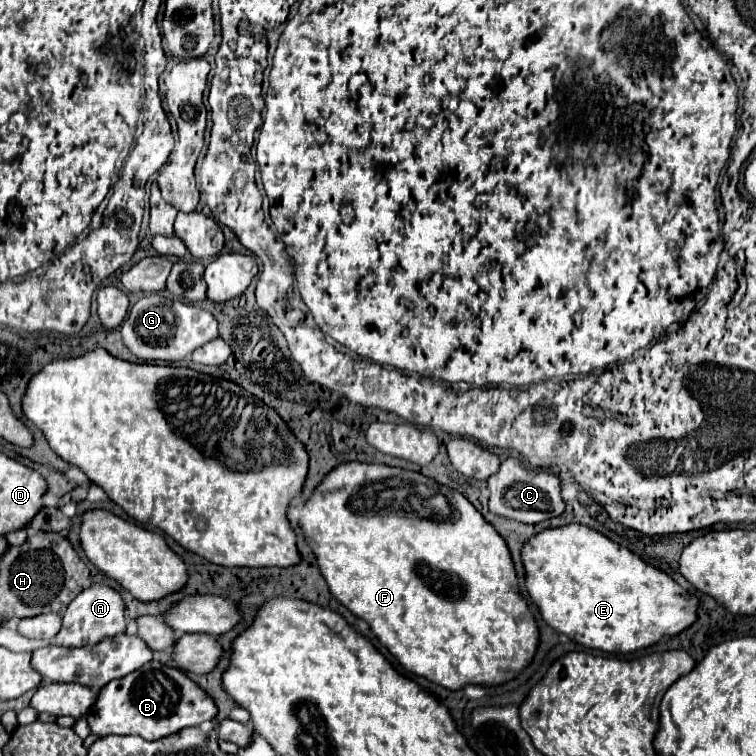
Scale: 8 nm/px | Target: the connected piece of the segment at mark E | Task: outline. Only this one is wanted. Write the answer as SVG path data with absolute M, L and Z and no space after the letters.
M570 523L562 527L550 527L532 535L522 545L522 565L526 591L540 609L542 619L558 633L568 635L572 641L586 649L598 649L608 653L634 653L658 643L664 635L678 635L690 627L696 619L698 597L682 589L664 571L644 563L636 553L622 549L602 533Z

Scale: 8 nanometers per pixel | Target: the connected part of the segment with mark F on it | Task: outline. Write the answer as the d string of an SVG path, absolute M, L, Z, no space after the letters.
M346 461L346 463L338 463L322 479L322 483L314 489L312 497L300 507L300 529L304 531L304 539L308 547L316 555L320 573L324 575L330 587L330 593L342 605L346 605L356 617L364 619L370 625L370 629L380 639L380 643L400 661L400 665L404 665L406 671L416 673L446 689L456 691L468 683L500 685L516 677L516 673L522 671L532 659L536 645L538 645L538 627L536 627L532 613L528 611L528 605L518 595L518 581L516 581L514 565L510 559L510 551L504 539L496 533L496 529L484 521L484 517L476 511L476 507L464 495L416 471L404 471L400 467L390 467L390 465L370 465L370 463L360 463L360 461Z

